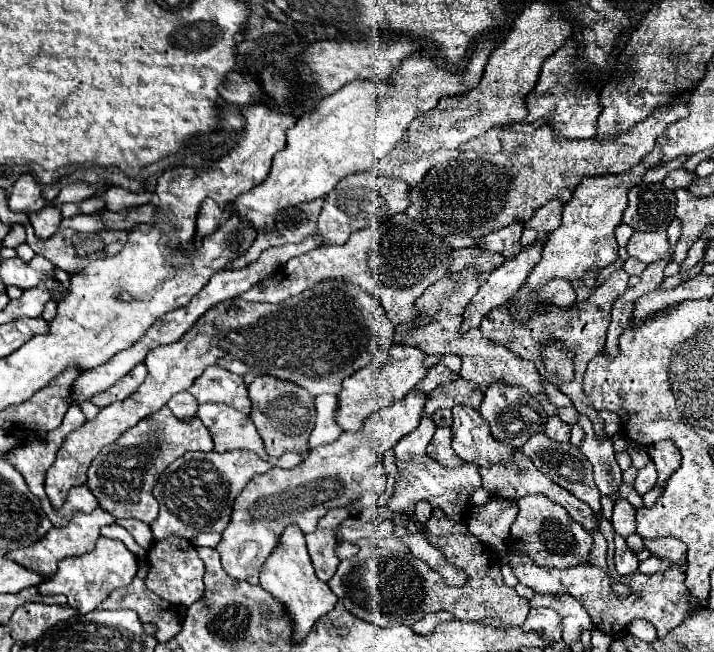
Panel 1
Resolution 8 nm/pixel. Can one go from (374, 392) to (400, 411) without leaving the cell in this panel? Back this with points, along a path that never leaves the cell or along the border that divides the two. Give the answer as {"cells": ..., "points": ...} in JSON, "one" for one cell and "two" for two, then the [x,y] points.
{"cells":"two","points":[[342,432],[359,431],[375,412],[405,399],[405,396],[415,389]]}

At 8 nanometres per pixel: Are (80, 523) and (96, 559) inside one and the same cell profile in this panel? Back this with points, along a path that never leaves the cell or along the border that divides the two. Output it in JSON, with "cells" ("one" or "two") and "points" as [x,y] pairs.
{"cells":"two","points":[[45,578],[55,574],[61,560],[82,556],[94,550],[100,535]]}

